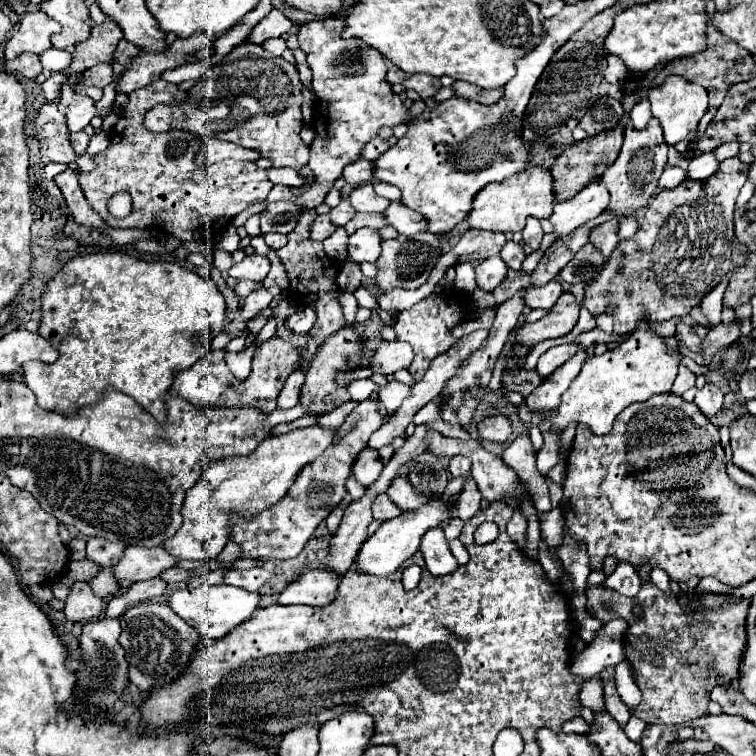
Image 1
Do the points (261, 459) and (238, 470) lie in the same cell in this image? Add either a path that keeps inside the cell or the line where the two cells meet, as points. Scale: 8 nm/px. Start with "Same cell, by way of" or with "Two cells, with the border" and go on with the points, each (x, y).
Same cell, by way of (249, 468)

